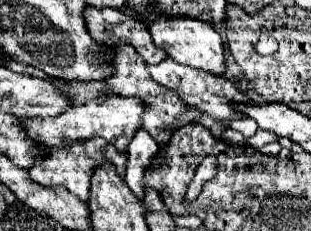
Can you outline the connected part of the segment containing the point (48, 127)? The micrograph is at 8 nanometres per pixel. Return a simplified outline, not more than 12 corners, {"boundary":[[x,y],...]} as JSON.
{"boundary":[[53,83],[73,105],[31,119],[45,145],[101,137],[123,155],[143,127],[141,99],[105,83]]}

